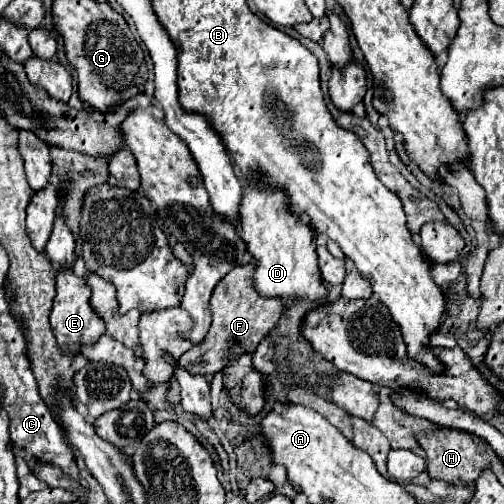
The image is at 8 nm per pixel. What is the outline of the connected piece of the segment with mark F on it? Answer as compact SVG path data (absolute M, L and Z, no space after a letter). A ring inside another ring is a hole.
M253 260L249 264L237 266L217 284L211 296L213 324L205 340L193 346L185 356L181 356L181 368L189 370L191 374L217 374L223 370L229 358L235 358L241 352L255 352L257 344L277 326L283 314L283 300L257 294L257 290L253 288L253 268Z

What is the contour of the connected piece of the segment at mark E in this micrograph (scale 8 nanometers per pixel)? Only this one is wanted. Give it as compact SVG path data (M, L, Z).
M59 268L55 274L55 282L57 282L55 284L57 294L51 310L51 330L61 348L65 348L67 352L79 354L81 344L91 344L101 334L105 334L105 322L101 320L101 316L97 316L97 312L93 312L93 306L89 304L91 292L85 278L77 278L71 268Z

